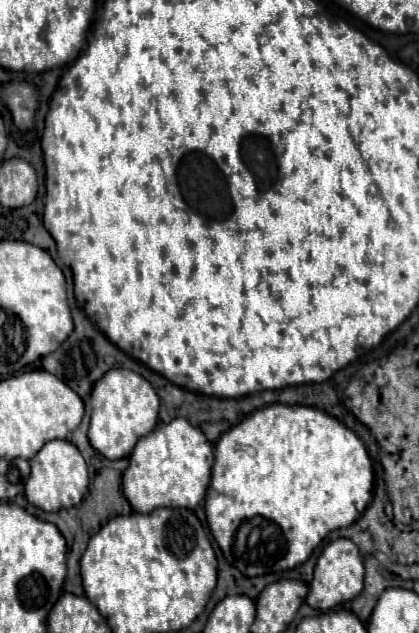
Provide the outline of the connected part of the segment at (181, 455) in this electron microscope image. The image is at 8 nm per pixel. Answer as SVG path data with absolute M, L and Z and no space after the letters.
M177 417L169 423L159 423L149 435L141 437L129 455L129 467L123 473L123 495L137 513L149 513L157 507L187 507L195 509L205 497L213 467L213 445L199 427L193 427L187 419Z

